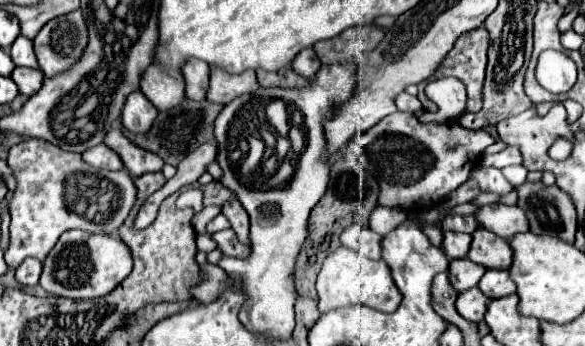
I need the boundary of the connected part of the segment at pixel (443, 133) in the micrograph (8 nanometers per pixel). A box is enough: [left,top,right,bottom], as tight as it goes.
[353,112,495,210]

